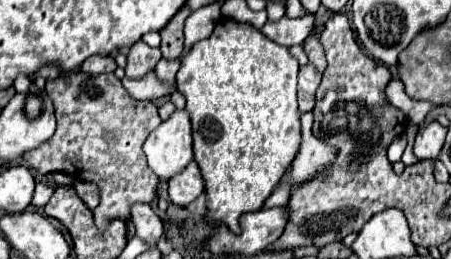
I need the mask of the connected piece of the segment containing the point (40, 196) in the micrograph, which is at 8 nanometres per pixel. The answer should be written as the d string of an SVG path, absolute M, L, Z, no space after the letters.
M39 183L37 187L35 187L35 195L33 195L33 205L37 205L37 207L43 207L49 199L51 199L51 195L53 195L53 187L49 187L49 185L45 185L45 183Z

